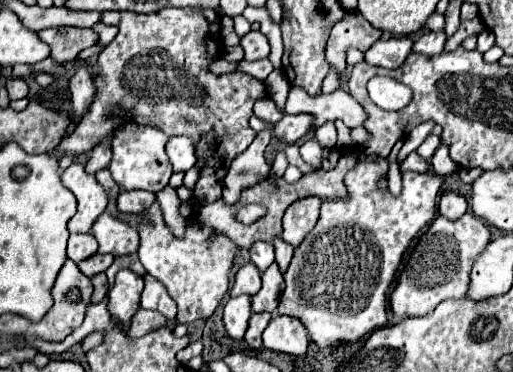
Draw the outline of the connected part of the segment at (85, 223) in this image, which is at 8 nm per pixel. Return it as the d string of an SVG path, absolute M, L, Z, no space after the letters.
M71 164L63 172L61 180L77 198L77 214L69 222L69 232L77 234L91 232L91 226L105 210L109 196L105 194L103 186L95 180L95 176L85 172L83 164Z

